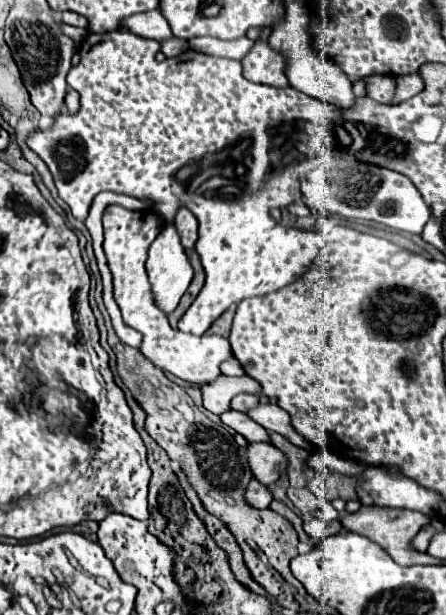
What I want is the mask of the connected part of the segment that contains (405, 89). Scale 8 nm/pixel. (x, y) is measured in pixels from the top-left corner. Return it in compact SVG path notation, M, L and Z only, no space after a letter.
M408 74L408 76L400 76L396 78L398 80L398 92L394 96L392 102L402 102L402 100L408 100L410 96L414 96L416 92L420 92L424 88L422 84L422 78L418 74Z

